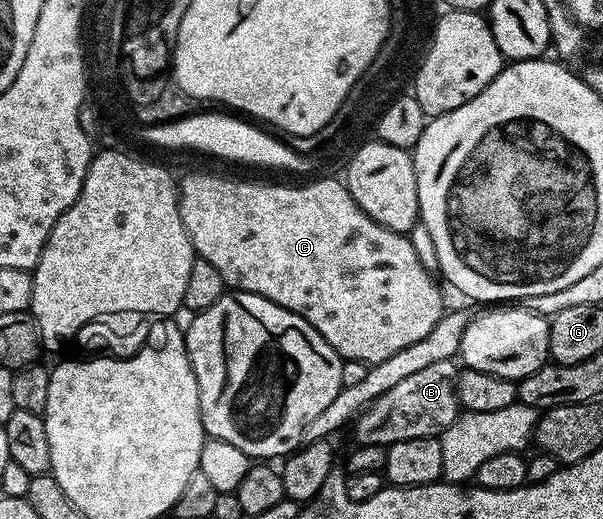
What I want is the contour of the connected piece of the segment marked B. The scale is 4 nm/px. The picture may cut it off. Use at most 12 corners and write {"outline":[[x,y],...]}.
{"outline":[[455,359],[366,408],[373,445],[442,435],[461,414]]}

